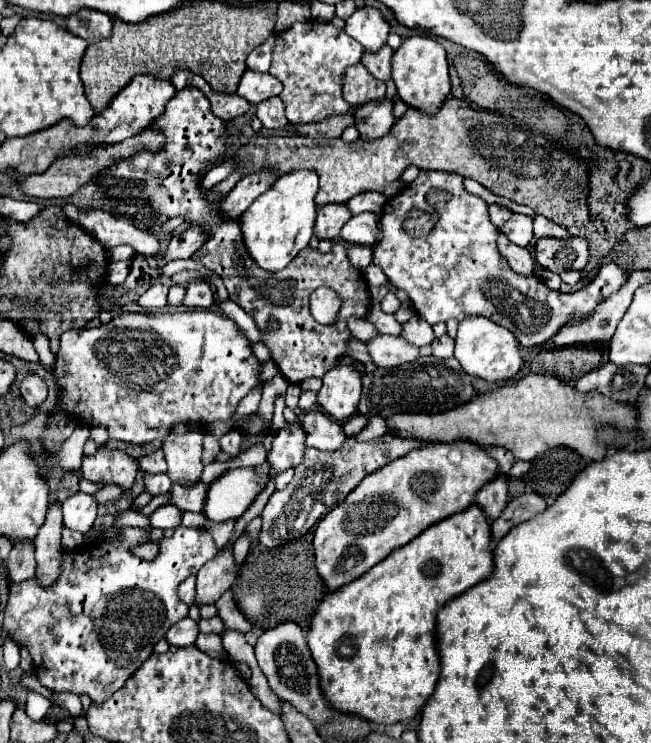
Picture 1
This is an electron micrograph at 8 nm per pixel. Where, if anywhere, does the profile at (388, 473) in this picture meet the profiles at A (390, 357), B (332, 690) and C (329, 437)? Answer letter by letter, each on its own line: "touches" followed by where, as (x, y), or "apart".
A: apart
B: touches (399, 548)
C: apart

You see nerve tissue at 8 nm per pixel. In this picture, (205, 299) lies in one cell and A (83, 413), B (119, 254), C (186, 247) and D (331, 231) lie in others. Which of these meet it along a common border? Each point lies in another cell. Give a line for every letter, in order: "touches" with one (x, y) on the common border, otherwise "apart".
A: touches (202, 308)
B: apart
C: apart
D: apart

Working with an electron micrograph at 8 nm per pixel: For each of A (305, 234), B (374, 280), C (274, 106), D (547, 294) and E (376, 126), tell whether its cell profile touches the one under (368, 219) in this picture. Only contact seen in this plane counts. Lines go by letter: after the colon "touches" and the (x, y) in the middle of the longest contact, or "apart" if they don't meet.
A: apart
B: apart
C: apart
D: touches (378, 237)
E: apart

